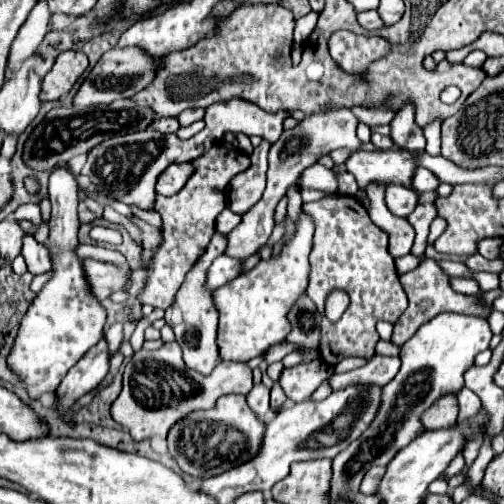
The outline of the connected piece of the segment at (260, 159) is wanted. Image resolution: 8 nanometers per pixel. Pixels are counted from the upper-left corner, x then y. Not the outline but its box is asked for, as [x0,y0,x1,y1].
[228,140,270,216]

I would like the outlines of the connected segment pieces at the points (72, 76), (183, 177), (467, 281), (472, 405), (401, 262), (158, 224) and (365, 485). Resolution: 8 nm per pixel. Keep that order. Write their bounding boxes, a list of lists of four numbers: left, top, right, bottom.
[[40,50,88,101],[156,162,194,196],[450,278,478,294],[458,388,482,422],[396,254,422,274],[132,208,162,228],[360,466,386,494]]

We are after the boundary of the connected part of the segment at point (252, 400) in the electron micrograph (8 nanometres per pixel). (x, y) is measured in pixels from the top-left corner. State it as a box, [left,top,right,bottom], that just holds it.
[246,384,270,418]

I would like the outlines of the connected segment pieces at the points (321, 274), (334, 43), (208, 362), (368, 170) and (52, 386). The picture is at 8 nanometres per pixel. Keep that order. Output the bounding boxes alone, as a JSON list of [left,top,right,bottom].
[[304,194,408,366],[328,30,390,76],[164,234,226,374],[346,150,418,192],[8,170,106,400]]

